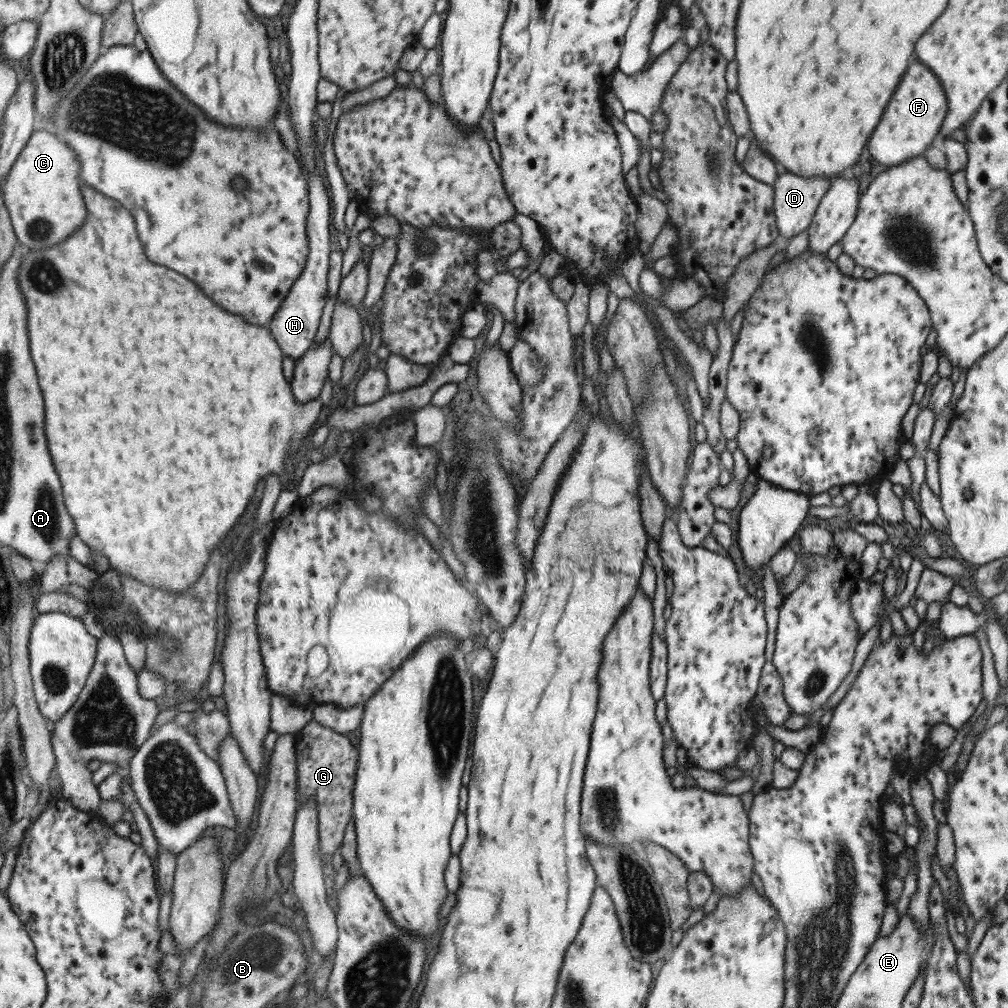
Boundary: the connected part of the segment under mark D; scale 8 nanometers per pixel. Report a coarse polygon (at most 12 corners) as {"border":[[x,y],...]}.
{"border":[[782,169],[772,185],[781,243],[804,232],[831,178]]}

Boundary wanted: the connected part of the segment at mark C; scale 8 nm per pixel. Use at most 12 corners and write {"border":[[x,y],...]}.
{"border":[[30,134],[1,186],[12,232],[34,251],[87,214],[80,164]]}

